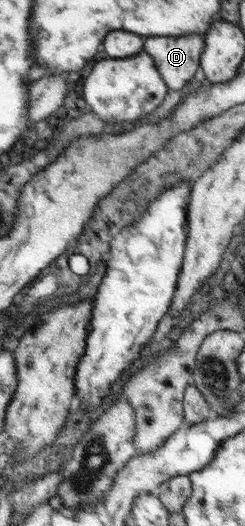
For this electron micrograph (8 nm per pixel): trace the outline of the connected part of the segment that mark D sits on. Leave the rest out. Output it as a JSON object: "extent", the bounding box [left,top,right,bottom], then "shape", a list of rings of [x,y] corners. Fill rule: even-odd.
{"extent":[142,35,203,91],"shape":[[[199,35],[185,37],[149,37],[142,45],[170,90],[177,91],[191,80],[200,64],[203,39]]]}

